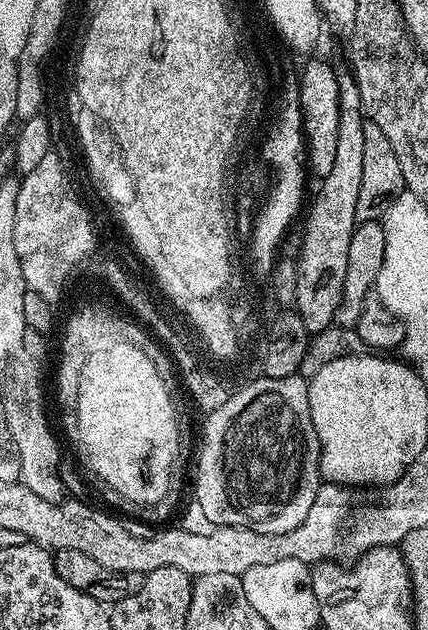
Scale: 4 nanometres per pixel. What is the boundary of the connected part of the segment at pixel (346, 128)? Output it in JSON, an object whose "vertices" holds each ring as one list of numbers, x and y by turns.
{"vertices":[[338,73,337,80,339,82,339,137,337,139,335,160,331,167,331,172,327,172,325,178,320,179,321,187,317,190,317,195,313,198,313,203,309,206,309,215,305,218,305,235,301,238,301,255,295,260,297,269,297,287,295,288,295,311,302,318,303,324,306,326,310,335,316,335,323,332,329,326,334,325,337,309,341,307,343,300,343,280,347,278,347,248,351,248,351,236,358,223,355,216,355,204,359,201,359,187,363,184,363,124,367,121,365,117,365,109,361,107,361,97,359,96,359,88,354,80,352,73]]}

